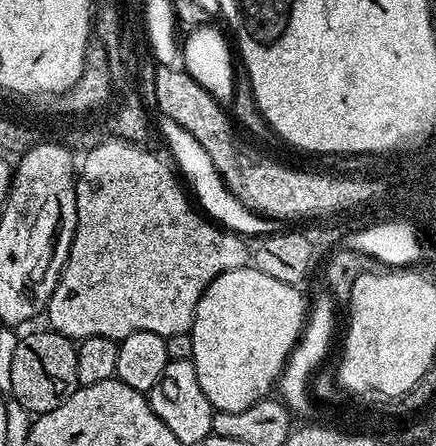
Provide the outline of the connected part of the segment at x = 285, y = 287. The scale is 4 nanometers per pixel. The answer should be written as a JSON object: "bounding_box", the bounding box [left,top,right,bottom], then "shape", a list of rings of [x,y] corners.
{"bounding_box":[189,265,304,411],"shape":[[[255,265],[221,273],[205,289],[189,332],[193,341],[191,362],[197,369],[197,381],[201,381],[201,389],[205,389],[205,397],[209,397],[211,406],[216,411],[244,411],[272,394],[271,386],[276,386],[303,332],[303,296],[304,292],[300,288],[267,276]]]}

